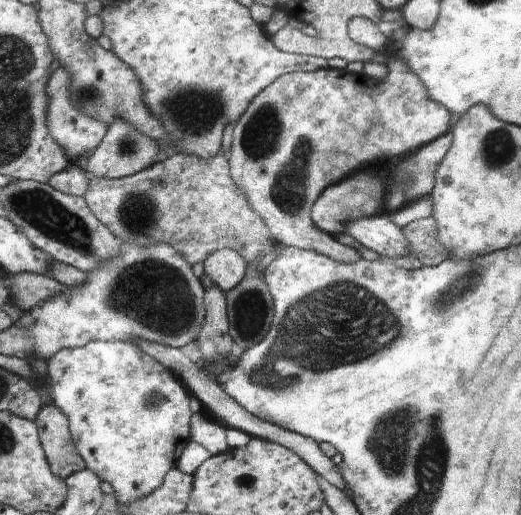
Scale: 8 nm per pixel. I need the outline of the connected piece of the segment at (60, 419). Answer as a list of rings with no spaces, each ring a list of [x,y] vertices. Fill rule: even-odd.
[[[45,402],[33,421],[38,422],[38,426],[42,426],[42,442],[46,442],[45,454],[50,454],[49,465],[54,466],[54,474],[58,474],[58,477],[65,480],[72,473],[87,468],[87,464],[72,442],[66,415],[53,402]]]

